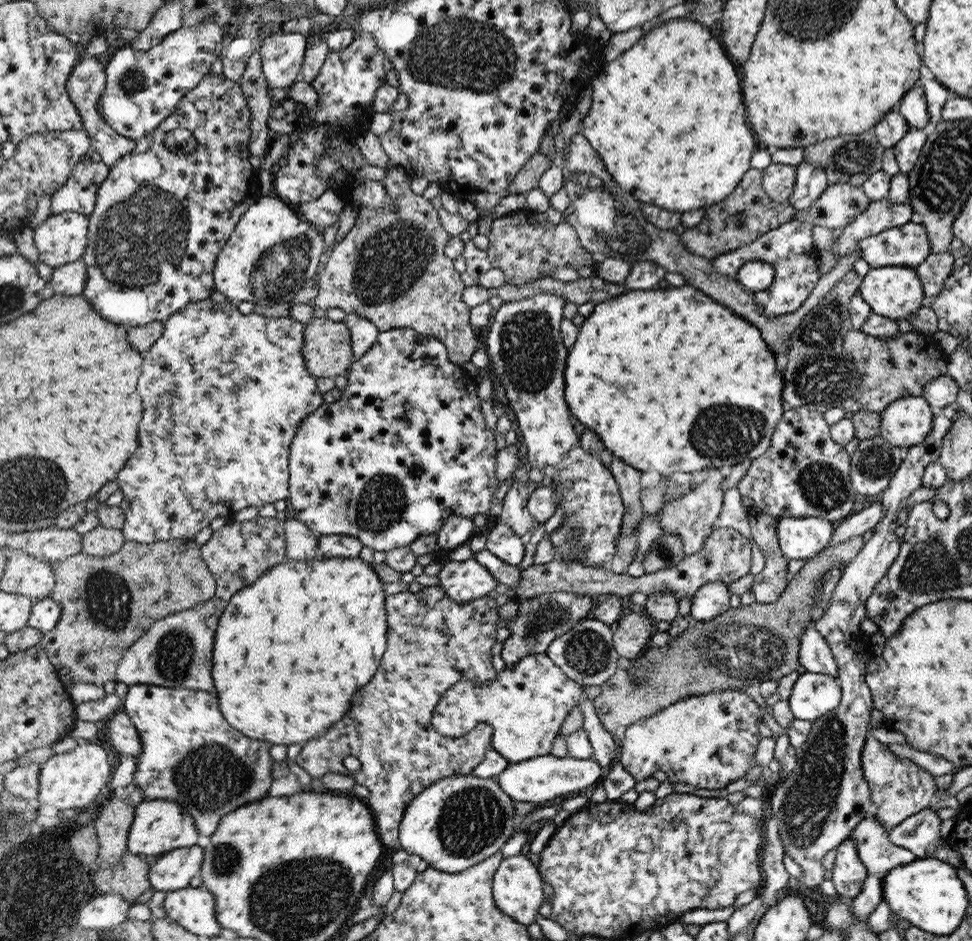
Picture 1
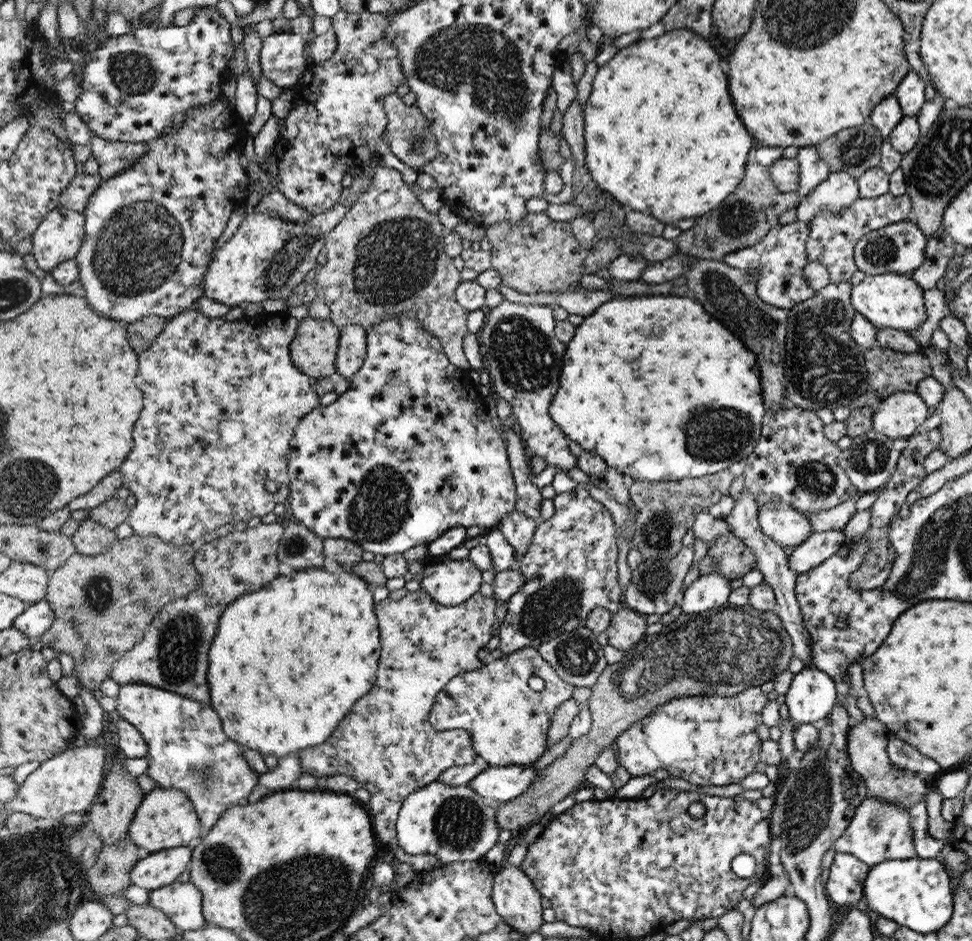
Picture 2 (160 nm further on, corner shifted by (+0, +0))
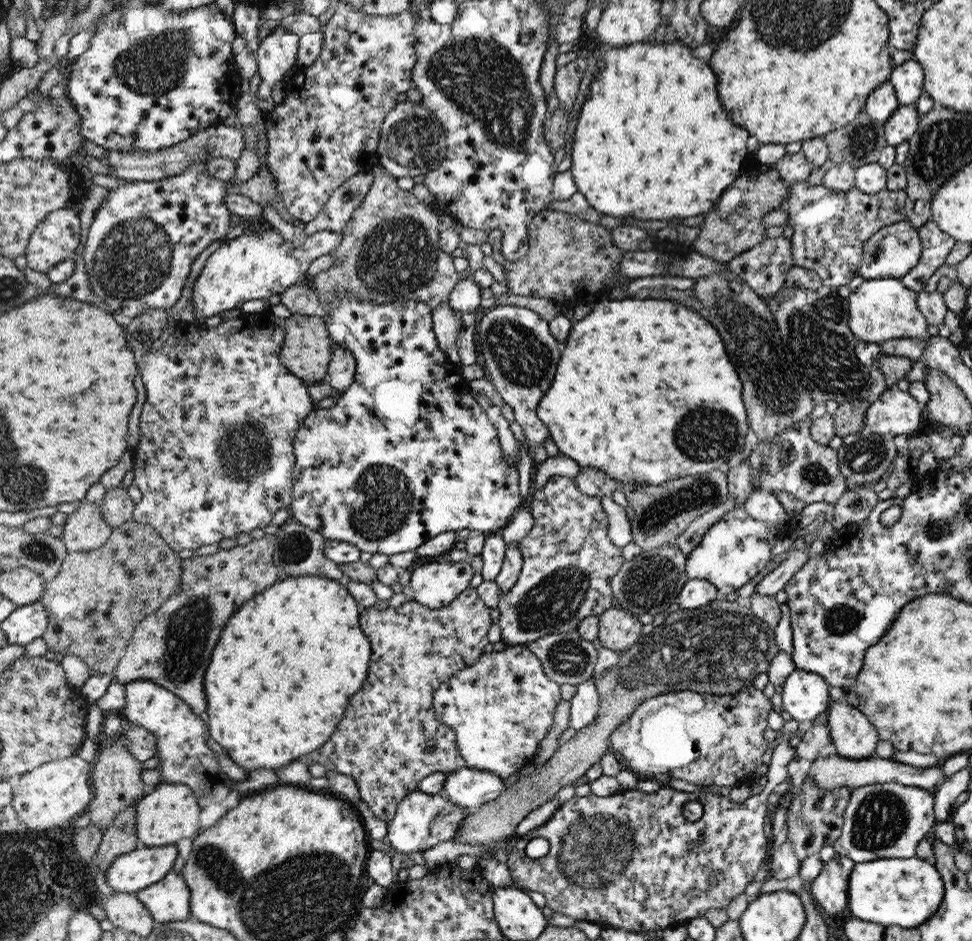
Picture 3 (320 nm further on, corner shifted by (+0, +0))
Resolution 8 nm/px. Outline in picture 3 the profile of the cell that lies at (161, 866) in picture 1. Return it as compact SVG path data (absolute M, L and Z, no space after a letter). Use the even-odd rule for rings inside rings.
M175 845L142 846L113 862L107 884L116 892L139 893L162 881L173 870L177 856Z

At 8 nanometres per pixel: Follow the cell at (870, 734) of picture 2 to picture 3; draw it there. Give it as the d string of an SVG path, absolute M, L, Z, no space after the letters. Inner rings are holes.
M841 699L832 701L827 712L831 740L841 757L862 760L875 756L876 744L880 740L878 731L858 707Z

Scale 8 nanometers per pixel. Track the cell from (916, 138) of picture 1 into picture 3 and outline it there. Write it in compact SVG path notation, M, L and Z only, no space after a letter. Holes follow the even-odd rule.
M915 104L898 105L886 121L886 142L896 147L910 140L918 130L920 116Z

